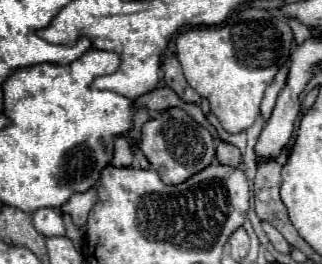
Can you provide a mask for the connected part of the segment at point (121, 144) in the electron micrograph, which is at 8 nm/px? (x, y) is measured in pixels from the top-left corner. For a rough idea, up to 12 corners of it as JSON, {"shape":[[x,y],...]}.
{"shape":[[124,135],[114,137],[110,165],[128,167],[132,163],[130,143]]}

